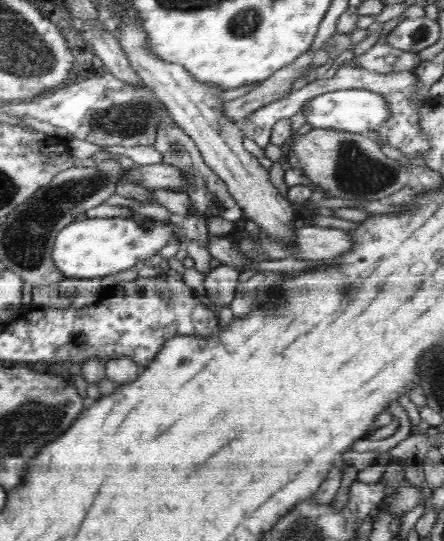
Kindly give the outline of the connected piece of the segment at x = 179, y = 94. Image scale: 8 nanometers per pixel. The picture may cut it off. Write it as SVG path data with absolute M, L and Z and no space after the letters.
M128 27L126 36L122 36L123 47L121 49L125 52L129 65L135 70L135 73L140 76L142 84L155 93L165 104L165 108L169 116L173 118L176 126L181 128L196 143L205 163L227 184L230 194L243 210L244 216L250 218L252 222L256 222L262 234L268 236L271 242L281 244L283 250L296 248L296 234L299 234L299 231L296 230L296 226L292 224L292 222L294 222L294 208L292 207L292 203L287 197L280 195L278 189L274 187L274 184L270 181L268 169L262 167L258 158L244 149L242 140L244 140L245 136L244 133L242 133L240 124L230 119L228 115L224 115L224 111L222 111L224 102L226 102L224 98L220 98L222 89L218 89L218 87L213 89L206 87L206 85L196 83L196 81L192 79L192 76L189 76L189 74L185 72L184 67L176 63L161 62L160 58L155 58L155 56L148 54L148 51L143 50L143 46L141 46L141 42L143 41L141 32L138 32L138 34L136 34L136 32L137 30L133 30L133 27Z

